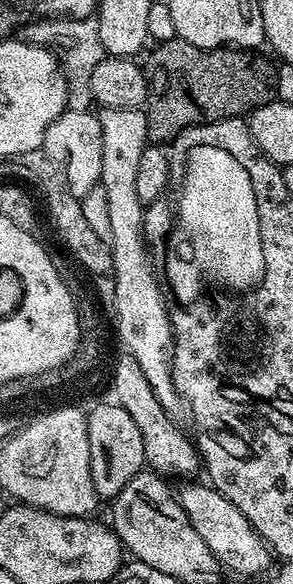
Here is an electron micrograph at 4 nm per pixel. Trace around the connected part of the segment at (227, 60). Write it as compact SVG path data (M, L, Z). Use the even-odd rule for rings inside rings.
M180 39L160 42L156 48L147 64L149 99L145 118L150 142L172 143L185 129L248 115L277 96L274 62L257 57L261 55L256 52L236 47L200 49Z

